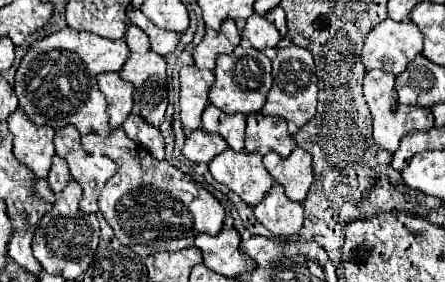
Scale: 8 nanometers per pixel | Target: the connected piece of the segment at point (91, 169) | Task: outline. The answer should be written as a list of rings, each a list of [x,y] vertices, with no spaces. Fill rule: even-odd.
[[[70,125],[56,131],[54,145],[56,145],[56,155],[68,163],[72,179],[76,179],[82,185],[84,193],[80,199],[80,209],[88,215],[96,213],[98,195],[100,195],[104,183],[118,171],[116,163],[108,157],[90,157],[80,147],[78,129],[74,129]]]

